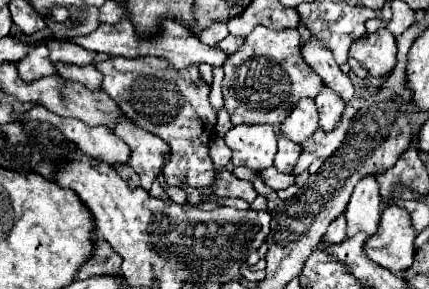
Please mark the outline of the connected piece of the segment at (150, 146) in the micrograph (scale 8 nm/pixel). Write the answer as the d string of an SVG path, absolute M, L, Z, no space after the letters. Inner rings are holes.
M124 114L114 120L114 134L130 146L132 154L128 164L140 174L142 188L150 190L154 178L164 166L162 156L168 152L168 146L158 136L152 136L150 132L128 120L128 116Z

